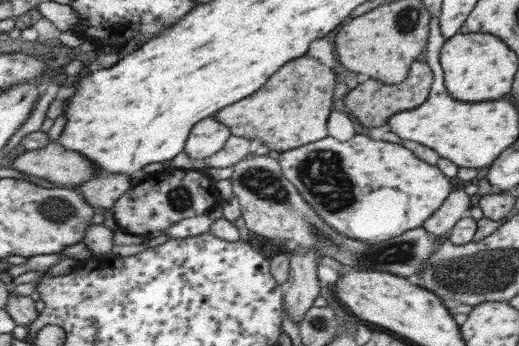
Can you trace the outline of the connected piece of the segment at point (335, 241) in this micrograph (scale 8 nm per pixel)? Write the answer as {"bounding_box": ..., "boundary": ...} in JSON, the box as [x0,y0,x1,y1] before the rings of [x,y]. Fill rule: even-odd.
{"bounding_box":[230,154,435,280],"boundary":[[[263,154],[244,159],[235,165],[230,177],[232,192],[239,196],[242,217],[251,235],[263,236],[271,240],[295,241],[300,247],[316,249],[321,256],[331,257],[343,266],[355,269],[381,270],[386,273],[412,280],[418,276],[423,265],[429,263],[435,236],[421,226],[407,230],[390,240],[378,244],[368,244],[351,239],[335,231],[302,196],[297,186],[289,181],[282,170],[276,154]]]}

